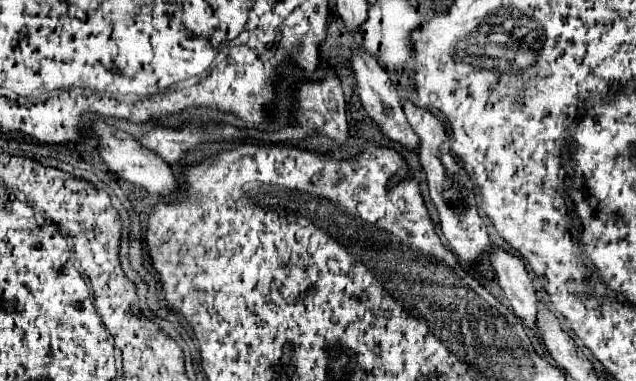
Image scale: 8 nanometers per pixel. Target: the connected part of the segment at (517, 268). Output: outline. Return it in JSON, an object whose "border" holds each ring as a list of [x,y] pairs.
{"border":[[[500,245],[490,247],[490,263],[492,269],[500,281],[500,287],[504,289],[504,295],[508,297],[514,313],[524,321],[526,327],[534,329],[534,317],[536,317],[536,289],[532,285],[532,279],[526,271],[524,261],[506,251]]]}

